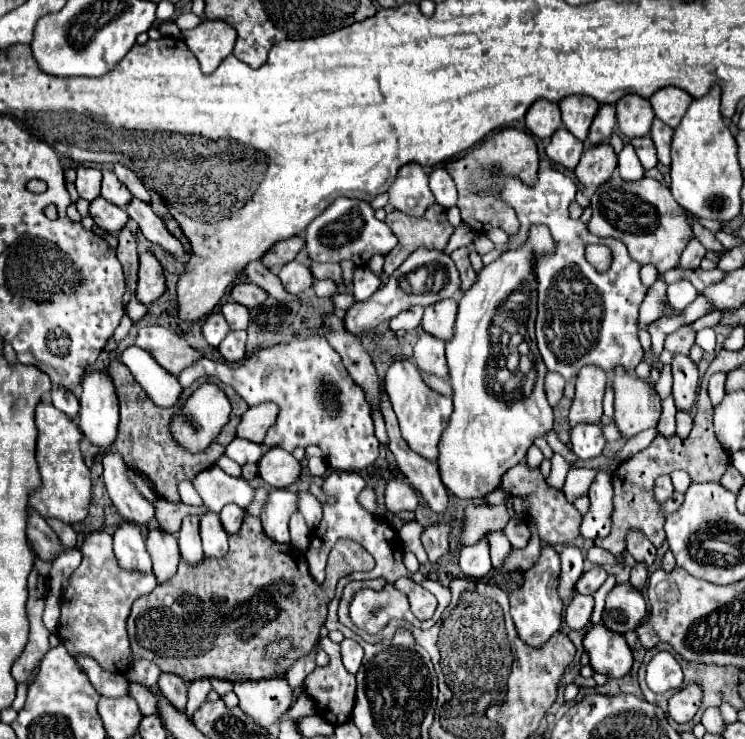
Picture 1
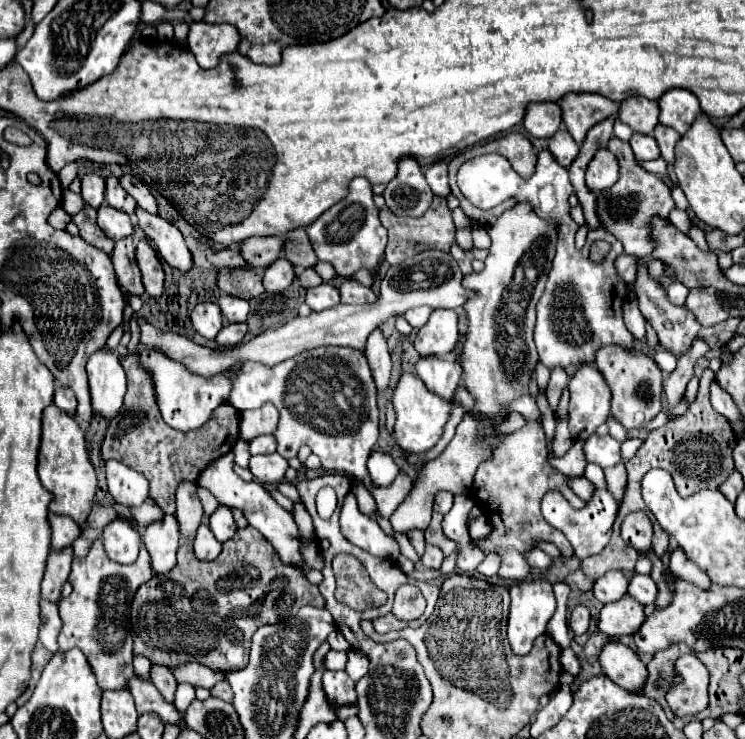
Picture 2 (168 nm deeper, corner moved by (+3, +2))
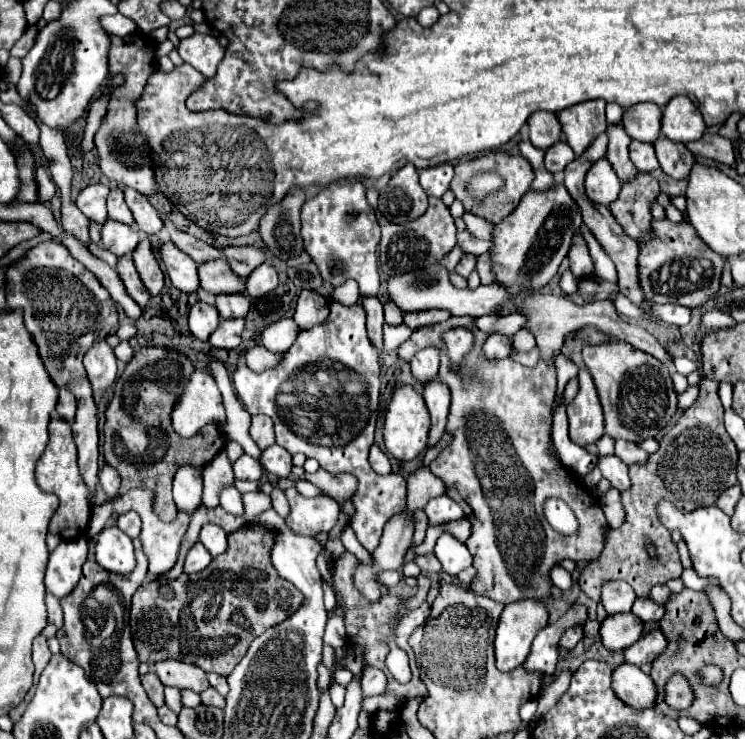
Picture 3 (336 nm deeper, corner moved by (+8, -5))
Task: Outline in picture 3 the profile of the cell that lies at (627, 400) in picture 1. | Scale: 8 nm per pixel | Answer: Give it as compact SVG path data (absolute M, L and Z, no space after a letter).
M620 341L584 345L582 357L598 389L606 435L632 443L660 437L678 411L678 395L674 391L668 367L656 361L652 355L646 355Z

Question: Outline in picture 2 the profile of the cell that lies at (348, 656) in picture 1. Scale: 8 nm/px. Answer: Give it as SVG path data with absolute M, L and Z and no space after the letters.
M351 650L347 654L347 666L345 666L345 672L353 678L353 680L359 680L367 674L367 668L369 668L369 660L365 654L361 654L359 650Z

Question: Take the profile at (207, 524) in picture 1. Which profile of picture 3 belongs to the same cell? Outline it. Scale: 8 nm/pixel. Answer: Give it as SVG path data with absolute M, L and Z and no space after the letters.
M198 541L190 551L188 551L188 557L186 557L186 563L184 563L184 573L198 573L202 571L208 563L212 561L210 553L204 549L204 545Z

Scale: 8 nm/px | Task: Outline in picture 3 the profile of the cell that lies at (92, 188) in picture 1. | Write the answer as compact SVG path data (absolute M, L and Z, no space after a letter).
M88 185L86 189L80 191L76 199L76 207L94 223L104 223L108 219L108 209L106 209L106 197L110 189L106 185Z

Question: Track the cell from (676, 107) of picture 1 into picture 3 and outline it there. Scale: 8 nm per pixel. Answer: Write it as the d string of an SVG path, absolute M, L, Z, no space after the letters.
M684 95L674 97L666 107L662 115L662 133L670 141L678 143L690 143L704 135L706 123L702 121L702 115L698 107Z

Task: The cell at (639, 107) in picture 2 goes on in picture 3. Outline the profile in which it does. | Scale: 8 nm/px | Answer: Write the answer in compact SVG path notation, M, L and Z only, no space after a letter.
M632 105L632 109L626 111L622 123L626 127L626 133L636 141L654 143L660 137L660 121L662 111L658 105Z

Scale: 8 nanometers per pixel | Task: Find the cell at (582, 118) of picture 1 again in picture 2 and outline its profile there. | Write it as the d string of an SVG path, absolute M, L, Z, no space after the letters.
M567 94L557 104L561 106L565 126L577 144L585 140L589 128L617 112L617 106L599 94Z

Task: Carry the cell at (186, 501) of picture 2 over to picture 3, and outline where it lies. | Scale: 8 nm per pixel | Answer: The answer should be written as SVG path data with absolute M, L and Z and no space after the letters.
M180 465L174 475L174 501L180 511L192 513L202 503L202 471L204 467Z

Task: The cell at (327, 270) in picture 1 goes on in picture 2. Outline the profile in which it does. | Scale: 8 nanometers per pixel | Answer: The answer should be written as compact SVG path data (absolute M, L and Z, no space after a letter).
M303 228L291 230L285 236L287 236L285 238L285 258L287 260L291 260L295 266L303 266L303 268L313 268L319 262Z

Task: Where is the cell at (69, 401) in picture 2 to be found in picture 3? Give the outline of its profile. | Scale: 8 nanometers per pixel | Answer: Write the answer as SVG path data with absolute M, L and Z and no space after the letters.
M60 389L56 413L58 413L62 419L66 419L68 423L74 421L74 413L76 413L76 397L72 397L72 393L68 393L68 389Z

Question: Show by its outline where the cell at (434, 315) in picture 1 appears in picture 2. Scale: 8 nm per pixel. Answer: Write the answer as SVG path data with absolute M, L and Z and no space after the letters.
M435 310L429 316L429 322L419 328L415 336L415 348L421 356L443 356L451 352L459 340L455 310Z

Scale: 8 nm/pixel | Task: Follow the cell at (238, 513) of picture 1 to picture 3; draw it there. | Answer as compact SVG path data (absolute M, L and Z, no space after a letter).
M204 525L200 531L200 543L208 549L212 557L218 557L226 551L226 533L220 525Z

